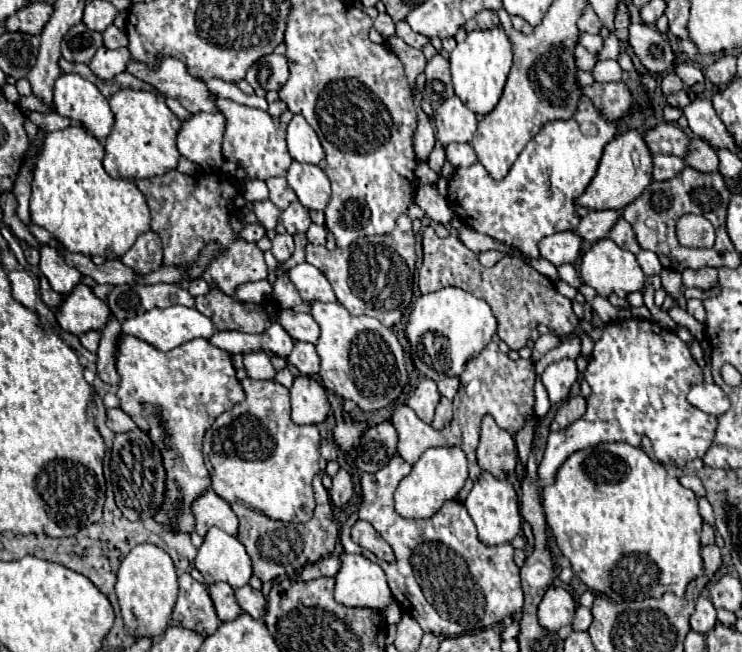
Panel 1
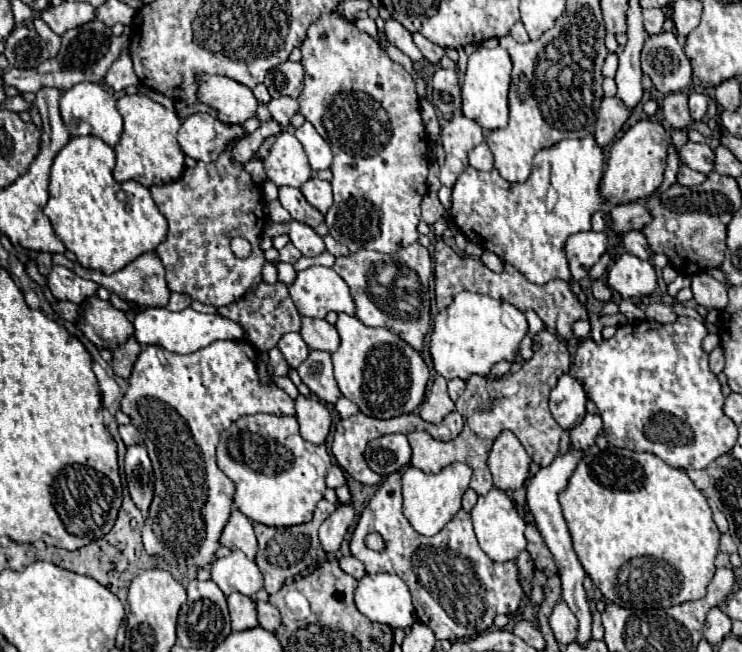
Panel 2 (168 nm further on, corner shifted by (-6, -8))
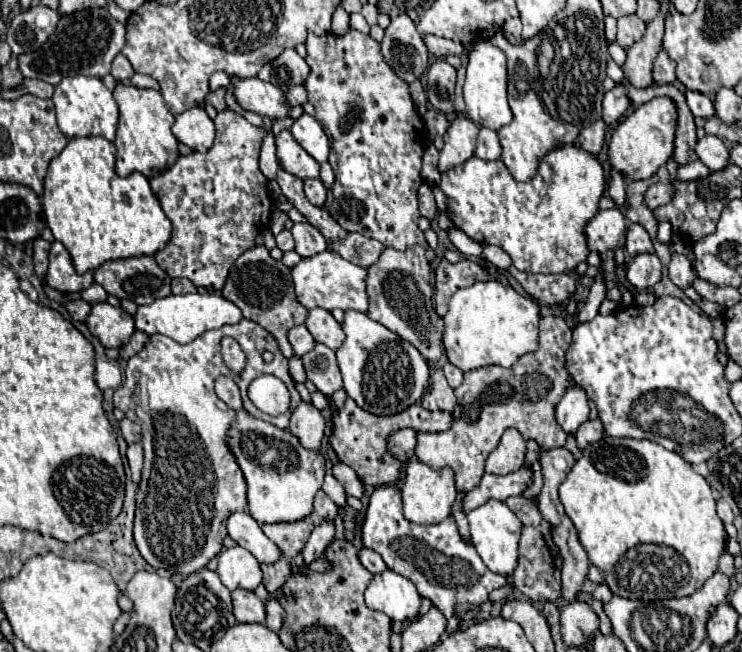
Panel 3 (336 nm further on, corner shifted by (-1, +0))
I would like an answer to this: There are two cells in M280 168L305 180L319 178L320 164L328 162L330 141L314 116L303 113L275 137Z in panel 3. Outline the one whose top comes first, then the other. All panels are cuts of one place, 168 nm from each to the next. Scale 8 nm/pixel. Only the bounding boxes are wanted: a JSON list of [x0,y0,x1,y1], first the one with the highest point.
[[289,113,330,163],[275,129,320,180]]

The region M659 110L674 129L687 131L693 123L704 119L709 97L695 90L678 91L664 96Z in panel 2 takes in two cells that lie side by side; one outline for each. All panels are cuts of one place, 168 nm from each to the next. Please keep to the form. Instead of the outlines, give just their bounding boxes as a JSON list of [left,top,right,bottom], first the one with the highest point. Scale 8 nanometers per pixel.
[[688,90,709,122],[659,91,694,131]]

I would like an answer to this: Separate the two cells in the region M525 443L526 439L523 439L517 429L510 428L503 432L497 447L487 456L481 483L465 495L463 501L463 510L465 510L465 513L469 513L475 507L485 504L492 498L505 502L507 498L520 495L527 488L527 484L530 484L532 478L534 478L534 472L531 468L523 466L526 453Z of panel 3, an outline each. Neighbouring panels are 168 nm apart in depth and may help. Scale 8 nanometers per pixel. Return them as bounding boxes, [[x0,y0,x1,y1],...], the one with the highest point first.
[[484,429,526,476],[463,466,534,513]]

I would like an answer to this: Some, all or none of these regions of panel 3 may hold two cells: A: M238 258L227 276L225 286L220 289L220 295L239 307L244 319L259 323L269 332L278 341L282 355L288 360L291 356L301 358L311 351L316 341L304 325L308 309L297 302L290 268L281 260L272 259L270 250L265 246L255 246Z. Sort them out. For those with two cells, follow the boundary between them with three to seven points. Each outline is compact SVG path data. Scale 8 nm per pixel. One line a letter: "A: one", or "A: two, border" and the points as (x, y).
A: two, border (303, 325), (291, 326), (285, 332), (285, 337), (294, 355)

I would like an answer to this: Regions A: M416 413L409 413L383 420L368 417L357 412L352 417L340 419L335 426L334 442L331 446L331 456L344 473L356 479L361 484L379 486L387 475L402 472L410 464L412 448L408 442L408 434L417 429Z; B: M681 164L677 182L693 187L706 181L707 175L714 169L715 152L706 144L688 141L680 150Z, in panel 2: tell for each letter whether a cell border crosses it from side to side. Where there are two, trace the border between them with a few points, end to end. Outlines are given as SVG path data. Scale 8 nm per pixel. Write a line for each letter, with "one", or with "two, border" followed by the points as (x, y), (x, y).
A: two, border (407, 435), (383, 434), (366, 446), (363, 453), (366, 463), (382, 478)
B: two, border (681, 164), (687, 164), (706, 176)

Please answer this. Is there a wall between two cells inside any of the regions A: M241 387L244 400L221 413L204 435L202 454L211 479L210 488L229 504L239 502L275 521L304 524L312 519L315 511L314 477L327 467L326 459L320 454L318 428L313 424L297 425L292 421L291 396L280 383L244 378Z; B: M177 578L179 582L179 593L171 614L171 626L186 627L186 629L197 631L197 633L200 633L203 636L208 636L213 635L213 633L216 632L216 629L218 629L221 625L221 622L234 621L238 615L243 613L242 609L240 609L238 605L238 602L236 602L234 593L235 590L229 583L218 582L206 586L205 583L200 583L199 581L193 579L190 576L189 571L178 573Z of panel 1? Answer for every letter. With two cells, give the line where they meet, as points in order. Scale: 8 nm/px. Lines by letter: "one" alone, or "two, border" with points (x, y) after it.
A: one
B: two, border (207, 586), (207, 593), (220, 622)

